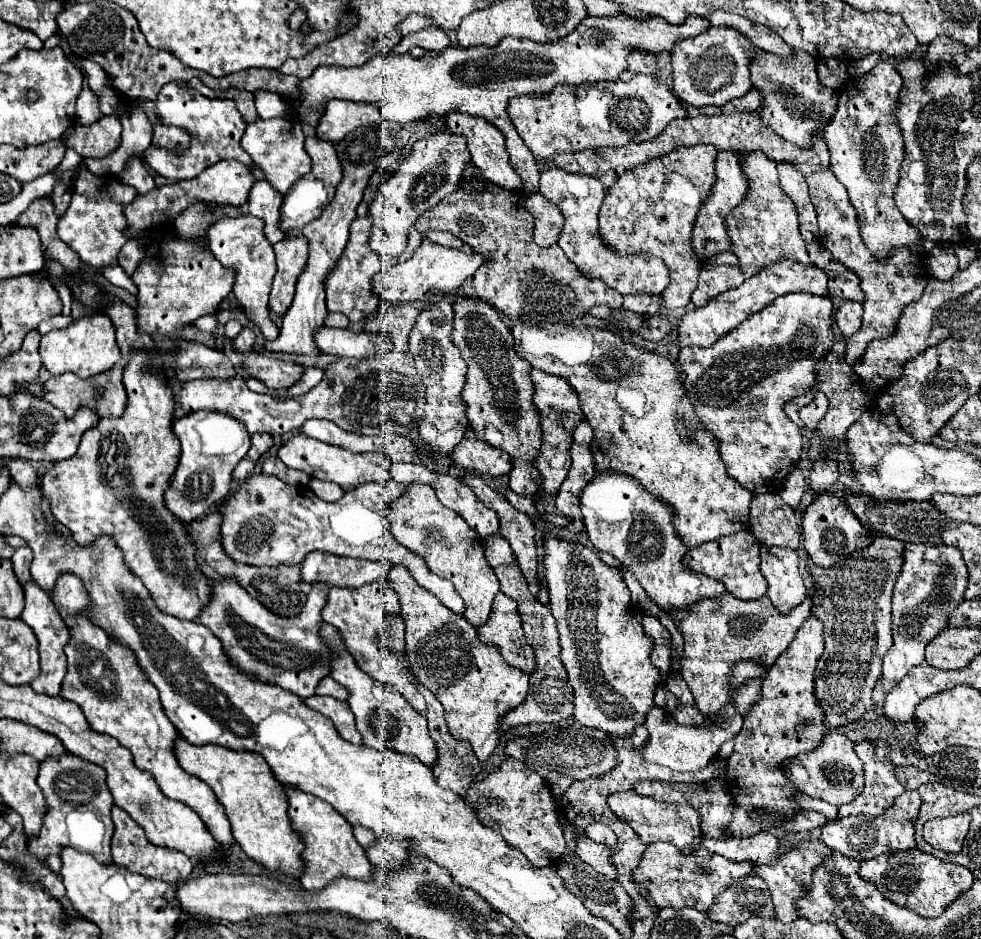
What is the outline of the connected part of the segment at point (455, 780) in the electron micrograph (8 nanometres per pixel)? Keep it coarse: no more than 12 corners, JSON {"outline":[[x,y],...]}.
{"outline":[[426,698],[428,730],[438,758],[430,766],[436,782],[464,794],[480,774],[468,742],[452,738],[442,704]]}

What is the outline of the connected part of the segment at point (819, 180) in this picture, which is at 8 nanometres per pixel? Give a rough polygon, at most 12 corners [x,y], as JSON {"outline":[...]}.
{"outline":[[832,170],[806,178],[822,244],[856,272],[864,292],[860,330],[846,362],[892,334],[918,300],[926,268],[908,252],[878,260]]}

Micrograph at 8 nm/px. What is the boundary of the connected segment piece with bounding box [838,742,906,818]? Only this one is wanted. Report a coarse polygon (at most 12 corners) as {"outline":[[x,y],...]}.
{"outline":[[856,742],[864,790],[838,818],[880,816],[906,788],[892,760],[872,742]]}

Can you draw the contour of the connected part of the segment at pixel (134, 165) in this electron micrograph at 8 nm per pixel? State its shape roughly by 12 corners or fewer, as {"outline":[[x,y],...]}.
{"outline":[[134,158],[128,168],[118,176],[122,184],[130,184],[138,194],[150,192],[156,184]]}

